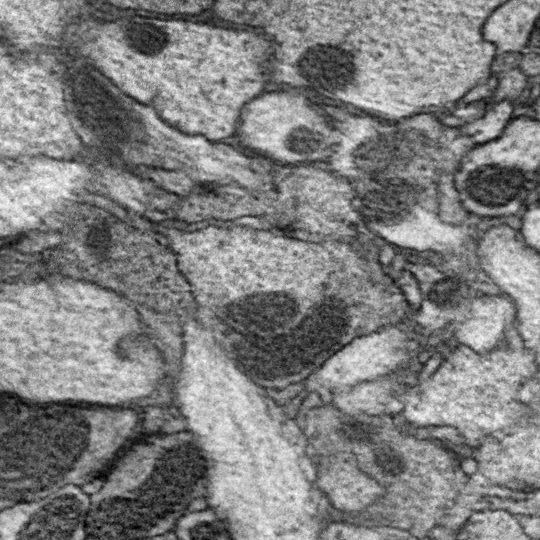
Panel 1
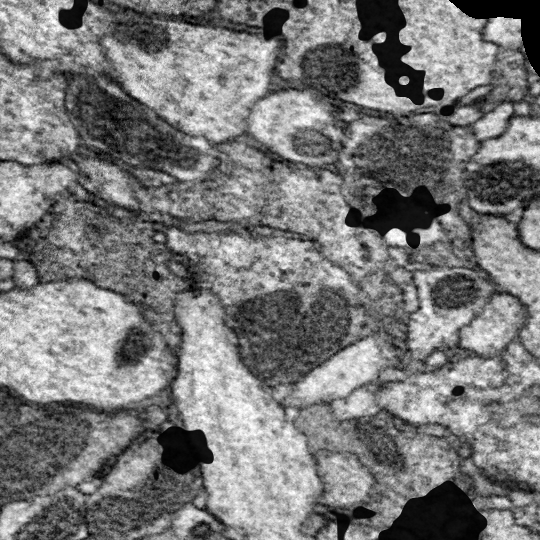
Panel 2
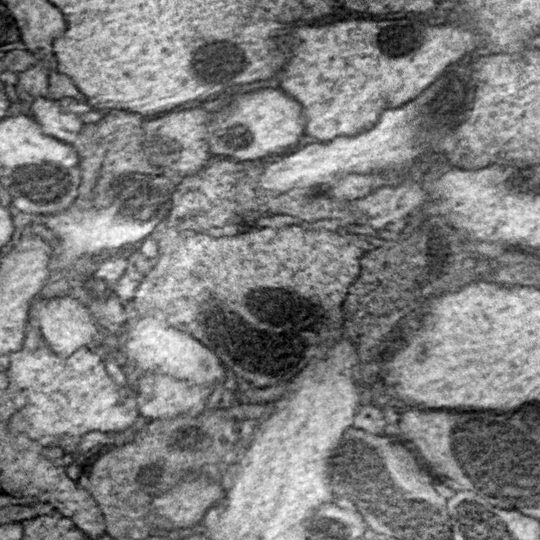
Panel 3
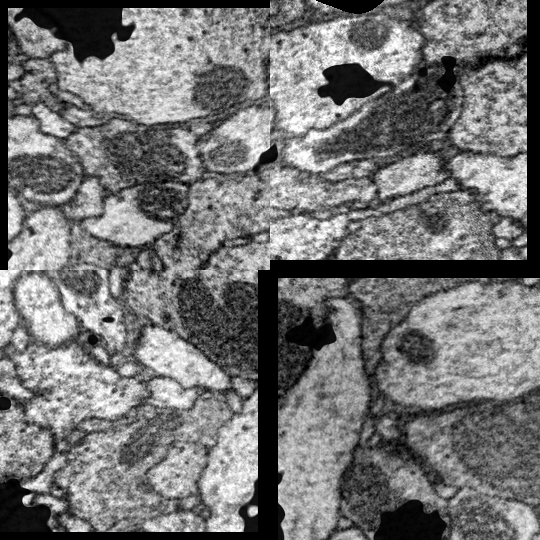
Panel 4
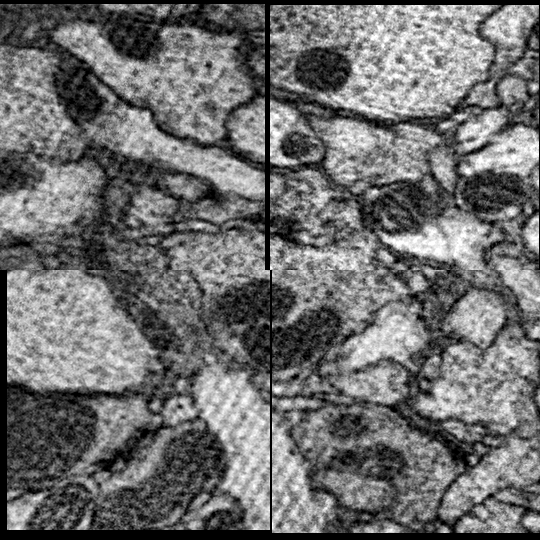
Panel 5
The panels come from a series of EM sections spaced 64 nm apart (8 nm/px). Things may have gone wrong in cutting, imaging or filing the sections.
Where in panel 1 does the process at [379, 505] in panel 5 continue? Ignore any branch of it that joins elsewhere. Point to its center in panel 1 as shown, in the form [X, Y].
[349, 491]

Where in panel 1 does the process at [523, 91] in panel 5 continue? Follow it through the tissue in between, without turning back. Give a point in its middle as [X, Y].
[512, 81]

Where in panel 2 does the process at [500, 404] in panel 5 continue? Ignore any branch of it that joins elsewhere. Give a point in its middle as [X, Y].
[423, 399]

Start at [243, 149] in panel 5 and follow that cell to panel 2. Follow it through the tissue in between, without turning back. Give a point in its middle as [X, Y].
[306, 130]

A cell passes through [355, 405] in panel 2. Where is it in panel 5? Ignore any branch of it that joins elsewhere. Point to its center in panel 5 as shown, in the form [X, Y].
[387, 383]

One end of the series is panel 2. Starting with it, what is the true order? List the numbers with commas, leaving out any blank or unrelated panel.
2, 4, 1, 3, 5

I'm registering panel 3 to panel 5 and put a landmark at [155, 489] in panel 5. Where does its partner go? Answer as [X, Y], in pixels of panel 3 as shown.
[392, 499]

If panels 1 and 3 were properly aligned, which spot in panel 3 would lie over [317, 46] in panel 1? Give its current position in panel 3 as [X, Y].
[226, 42]

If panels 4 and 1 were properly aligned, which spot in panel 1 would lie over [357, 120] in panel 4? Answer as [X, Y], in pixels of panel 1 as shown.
[158, 127]

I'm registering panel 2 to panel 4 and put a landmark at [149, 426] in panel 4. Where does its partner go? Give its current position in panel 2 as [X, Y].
[378, 434]

